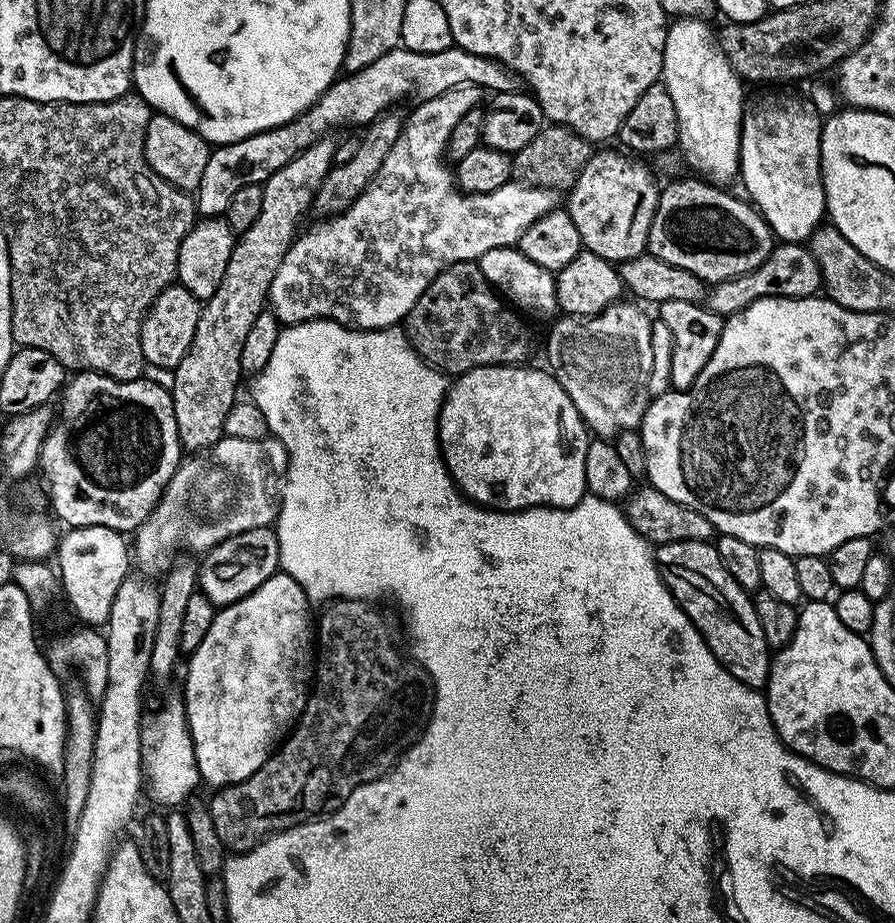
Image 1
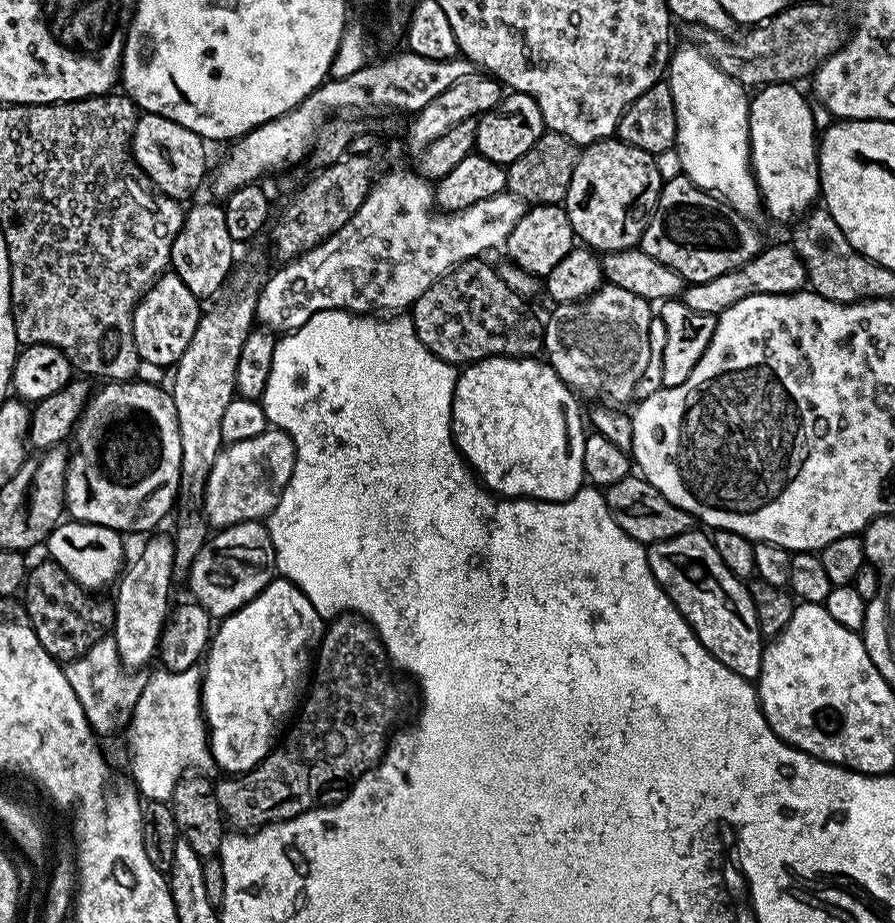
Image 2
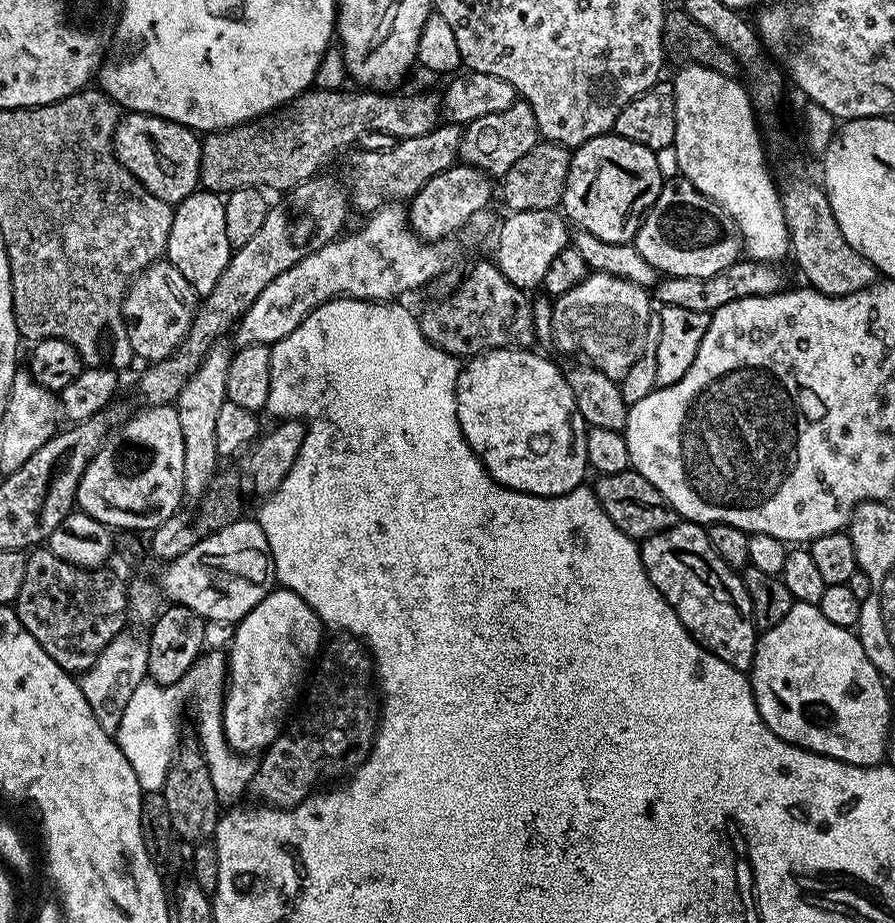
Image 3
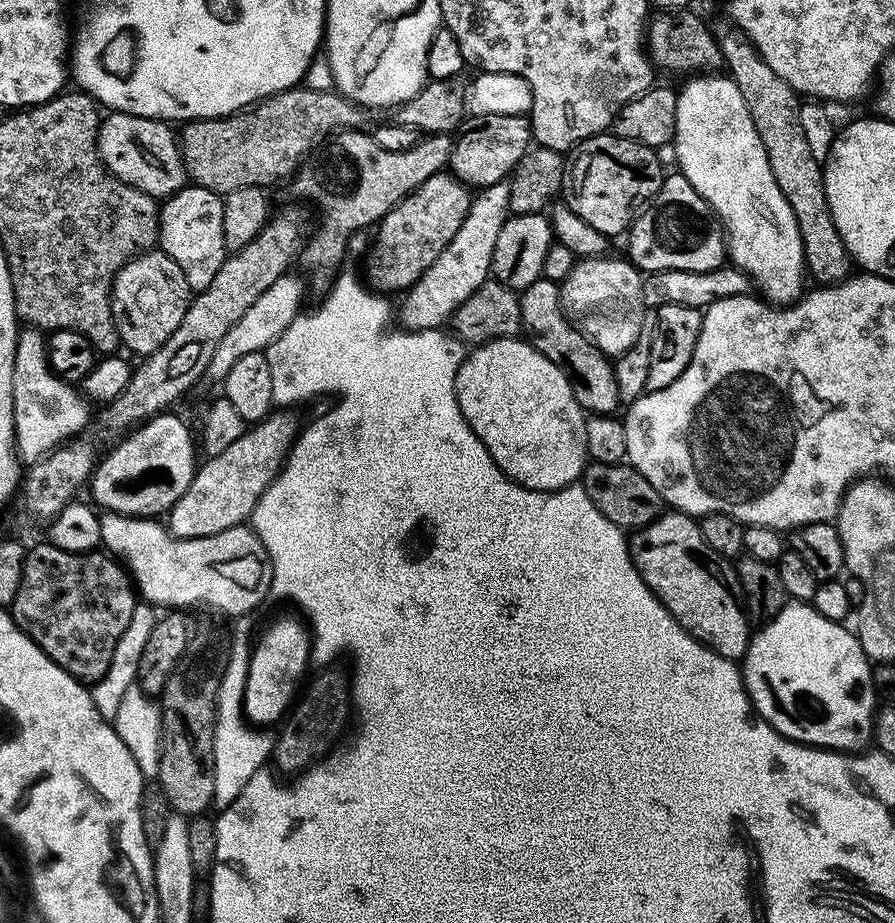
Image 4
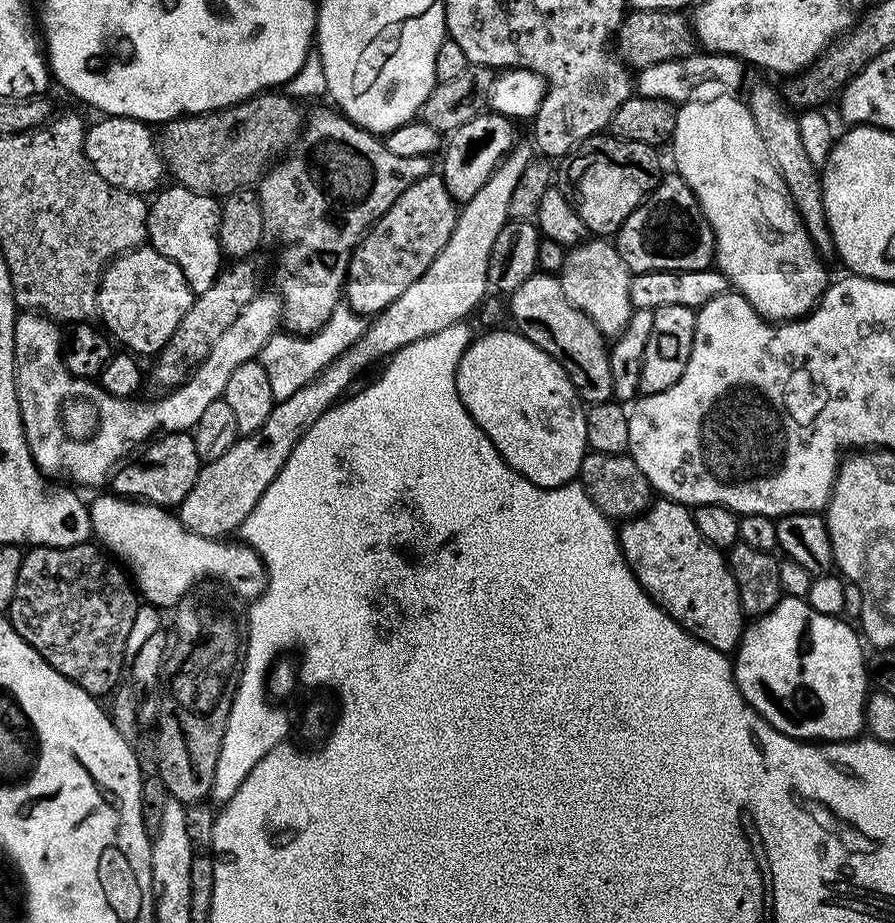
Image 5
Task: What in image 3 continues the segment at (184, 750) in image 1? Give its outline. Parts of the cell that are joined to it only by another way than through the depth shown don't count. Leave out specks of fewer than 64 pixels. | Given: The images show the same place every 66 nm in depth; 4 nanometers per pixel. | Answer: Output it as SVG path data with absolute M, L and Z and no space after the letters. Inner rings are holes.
M210 650L202 652L178 682L163 685L147 678L138 684L134 693L130 695L114 739L126 755L126 760L130 762L143 793L163 789L169 766L180 744L180 741L178 742L180 711L192 700L196 706L199 738L197 741L207 762L210 778L221 805L228 806L234 803L251 785L258 767L257 761L253 757L233 752L225 742L223 714L227 663L221 653L218 655L210 652Z

